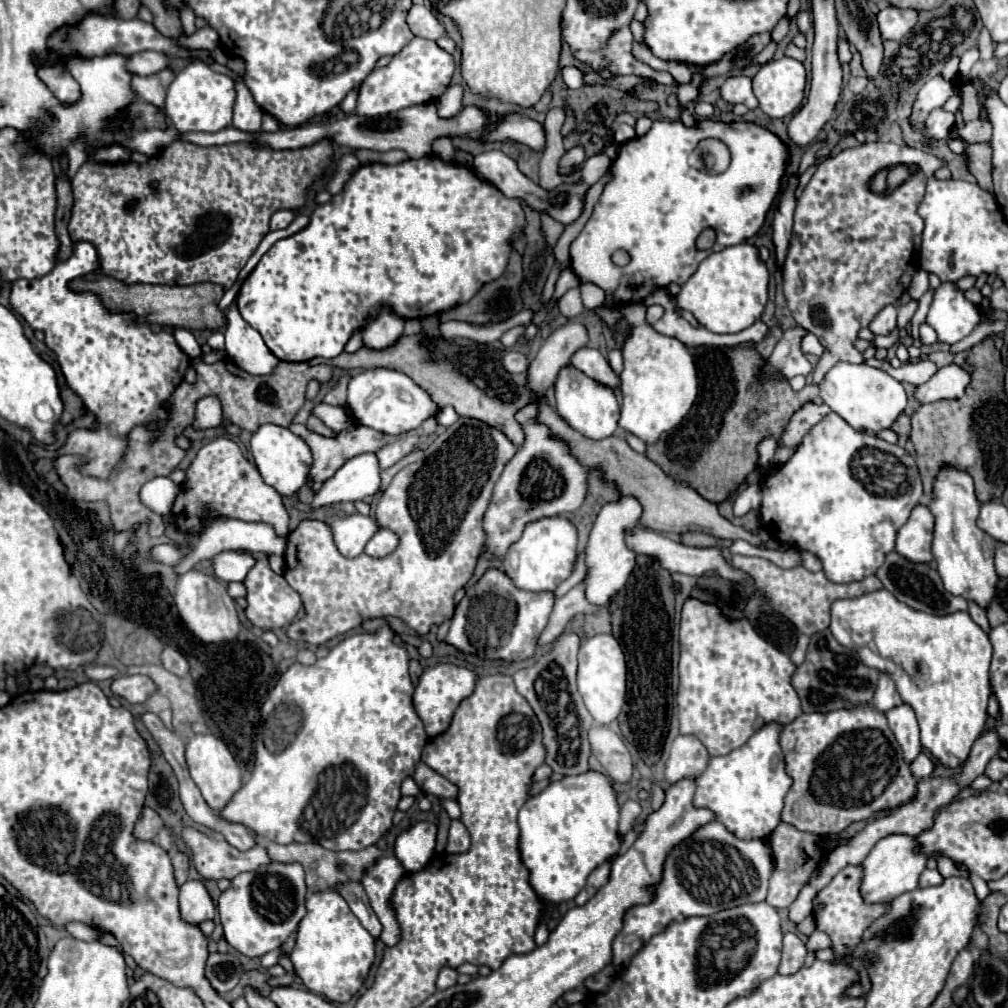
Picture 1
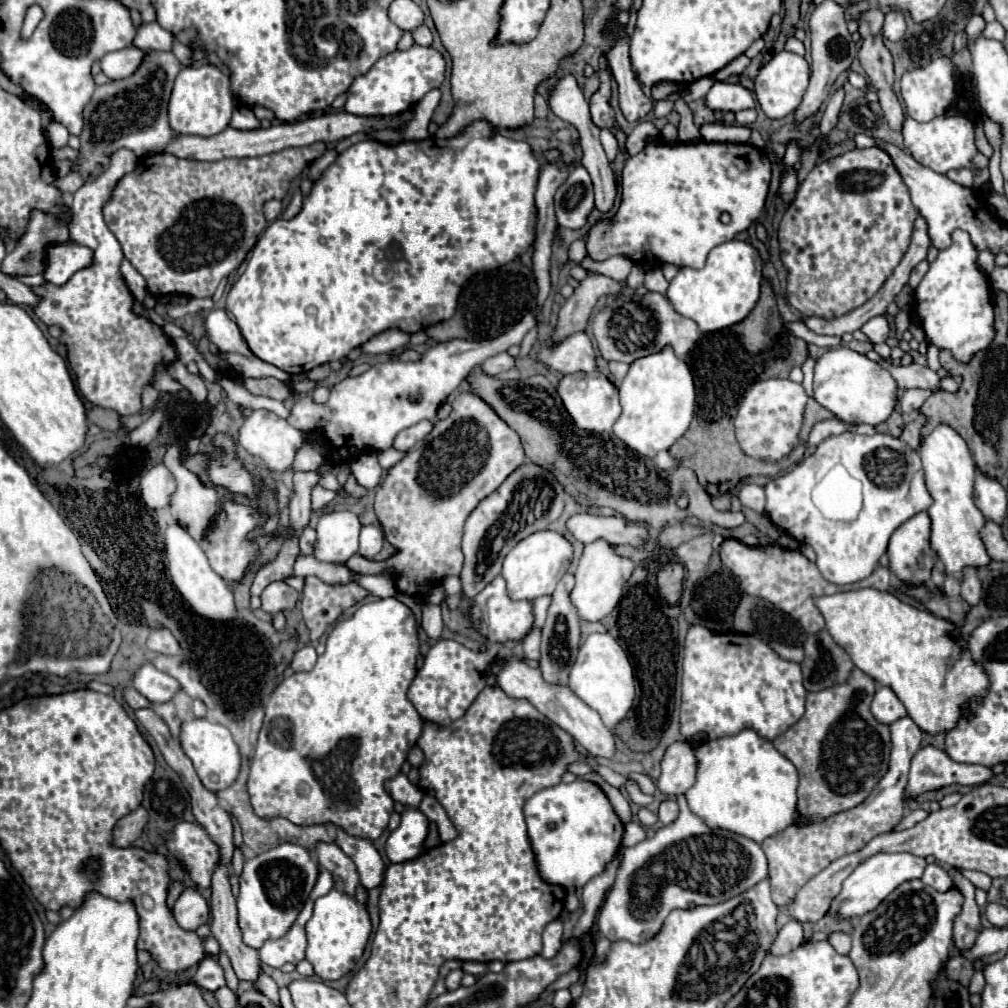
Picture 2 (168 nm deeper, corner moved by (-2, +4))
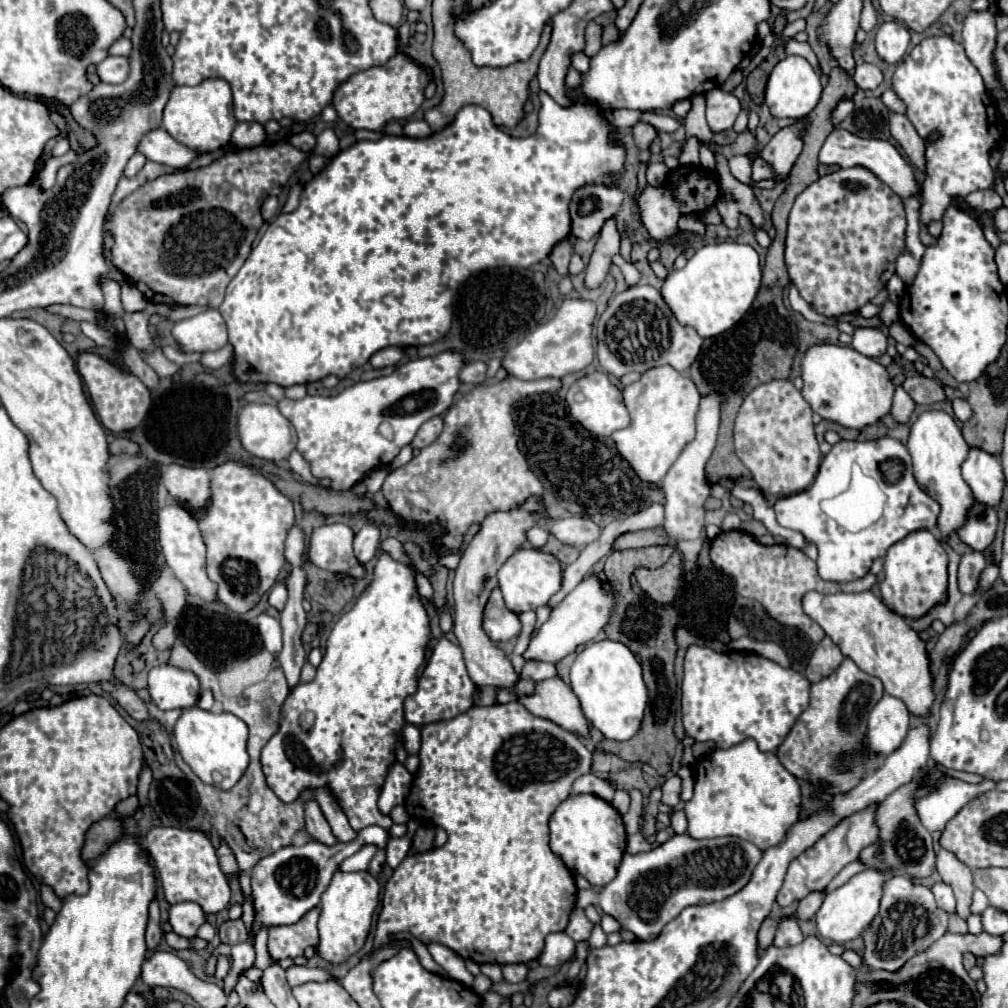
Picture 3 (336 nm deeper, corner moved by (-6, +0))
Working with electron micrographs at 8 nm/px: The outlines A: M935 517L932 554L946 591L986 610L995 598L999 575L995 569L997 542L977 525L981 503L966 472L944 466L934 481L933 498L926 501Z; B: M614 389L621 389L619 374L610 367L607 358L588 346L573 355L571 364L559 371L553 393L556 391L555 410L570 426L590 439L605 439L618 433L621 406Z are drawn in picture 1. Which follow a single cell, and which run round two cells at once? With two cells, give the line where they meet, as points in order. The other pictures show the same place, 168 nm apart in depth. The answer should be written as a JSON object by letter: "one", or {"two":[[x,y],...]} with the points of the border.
{"A":"one","B":{"two":[[570,364],[592,378],[613,390]]}}

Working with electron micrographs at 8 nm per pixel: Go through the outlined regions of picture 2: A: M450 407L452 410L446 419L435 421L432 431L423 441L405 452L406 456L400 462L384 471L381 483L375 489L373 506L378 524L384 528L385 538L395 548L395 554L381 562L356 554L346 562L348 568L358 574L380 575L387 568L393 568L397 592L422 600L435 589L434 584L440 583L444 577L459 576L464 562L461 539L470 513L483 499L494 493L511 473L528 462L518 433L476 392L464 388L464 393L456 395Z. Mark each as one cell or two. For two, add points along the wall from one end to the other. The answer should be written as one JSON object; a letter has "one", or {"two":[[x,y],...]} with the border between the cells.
{"A":"one"}

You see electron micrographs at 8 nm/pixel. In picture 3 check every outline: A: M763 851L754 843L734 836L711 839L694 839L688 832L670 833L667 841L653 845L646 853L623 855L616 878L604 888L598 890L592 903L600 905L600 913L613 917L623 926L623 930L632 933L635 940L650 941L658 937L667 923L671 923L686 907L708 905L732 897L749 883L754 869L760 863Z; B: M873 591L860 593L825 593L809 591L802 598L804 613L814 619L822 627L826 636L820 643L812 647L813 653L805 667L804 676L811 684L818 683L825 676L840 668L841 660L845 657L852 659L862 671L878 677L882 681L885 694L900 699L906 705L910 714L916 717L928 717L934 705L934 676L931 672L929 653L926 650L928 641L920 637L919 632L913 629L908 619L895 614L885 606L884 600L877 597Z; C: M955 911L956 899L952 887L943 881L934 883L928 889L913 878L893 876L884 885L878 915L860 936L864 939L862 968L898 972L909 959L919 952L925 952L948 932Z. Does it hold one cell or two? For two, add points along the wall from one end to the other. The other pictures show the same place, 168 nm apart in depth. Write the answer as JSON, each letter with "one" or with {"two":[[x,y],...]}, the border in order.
{"A":"one","B":{"two":[[826,636],[837,646],[845,656]]},"C":{"two":[[931,889],[935,903],[952,916]]}}

